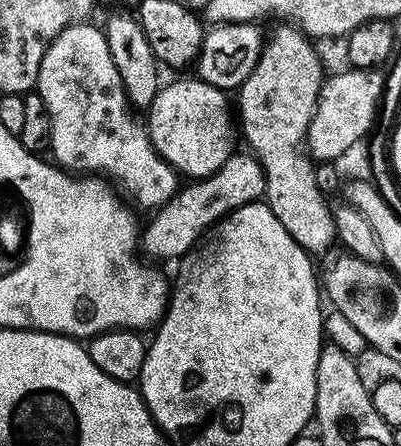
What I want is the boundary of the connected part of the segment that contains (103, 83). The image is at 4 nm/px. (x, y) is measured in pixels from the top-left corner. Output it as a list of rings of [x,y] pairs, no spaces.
[[[81,20],[58,32],[42,56],[34,90],[42,96],[50,116],[50,151],[55,165],[77,176],[103,176],[133,207],[141,211],[155,211],[176,195],[182,185],[181,179],[154,149],[141,119],[139,122],[132,115],[134,110],[124,91],[122,76],[118,76],[114,56],[110,56],[110,44],[106,44],[106,36],[99,25],[91,26],[88,20]]]

